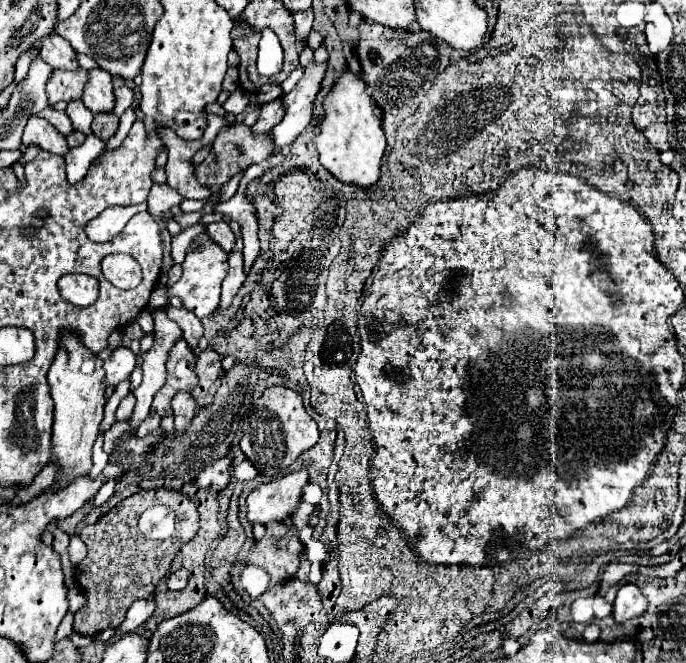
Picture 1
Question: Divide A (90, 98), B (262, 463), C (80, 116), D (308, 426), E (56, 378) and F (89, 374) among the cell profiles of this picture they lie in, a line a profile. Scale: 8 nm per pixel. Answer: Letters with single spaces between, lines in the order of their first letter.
A
B D
C
E F

